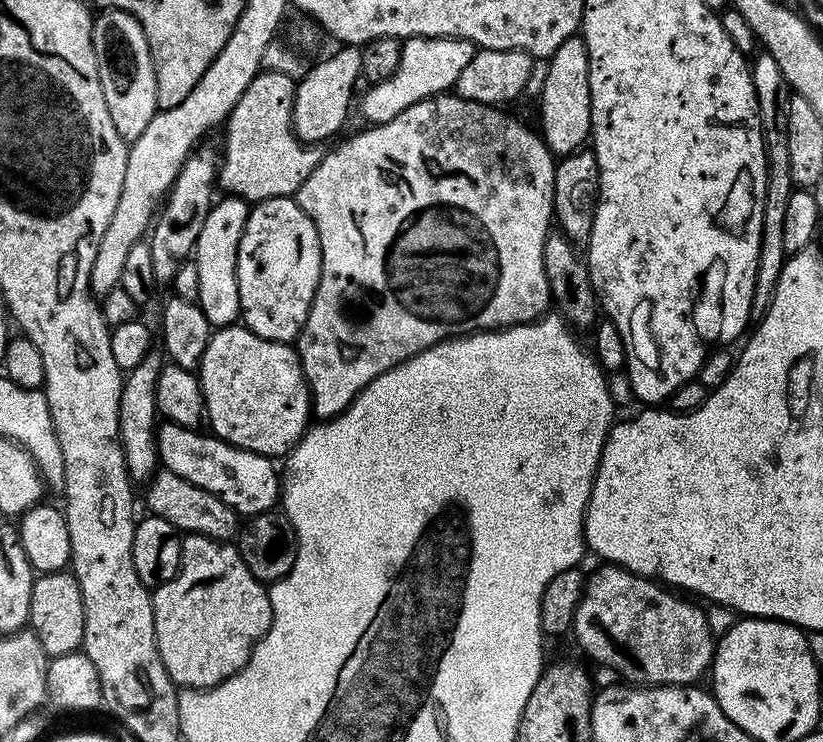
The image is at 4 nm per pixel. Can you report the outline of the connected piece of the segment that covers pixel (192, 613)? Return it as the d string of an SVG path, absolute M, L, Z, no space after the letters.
M195 534L183 537L178 574L152 592L152 609L162 666L166 666L166 674L180 690L213 688L241 672L250 654L256 649L257 642L272 625L272 603L268 597L268 588L258 578L254 578L250 570L246 570L246 562L242 562L240 551L231 543Z

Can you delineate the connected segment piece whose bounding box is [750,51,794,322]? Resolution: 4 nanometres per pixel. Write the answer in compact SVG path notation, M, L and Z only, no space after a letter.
M761 51L751 61L750 67L754 94L760 111L760 129L764 132L764 153L768 159L766 198L762 206L762 238L758 250L758 270L752 299L752 320L758 322L764 317L774 298L778 278L784 269L784 261L790 255L786 250L786 205L790 203L790 194L794 190L794 185L790 178L790 149L786 143L786 110L790 95L788 83L782 70L778 70L778 62L774 62L772 55L766 51Z

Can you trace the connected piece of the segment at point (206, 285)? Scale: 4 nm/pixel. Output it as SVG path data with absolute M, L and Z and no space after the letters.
M231 194L217 199L206 214L206 226L198 234L194 263L198 270L198 298L202 314L206 314L213 329L235 325L240 320L240 299L238 298L238 242L246 226L250 211L249 201Z

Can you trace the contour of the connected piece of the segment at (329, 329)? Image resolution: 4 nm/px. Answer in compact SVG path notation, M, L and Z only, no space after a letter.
M455 94L431 96L402 110L402 114L390 122L373 124L365 129L365 132L342 141L333 152L325 151L310 178L302 182L294 197L318 230L322 254L318 290L312 299L310 314L294 341L308 383L308 393L312 395L312 411L320 418L340 415L352 405L363 388L370 386L374 378L417 356L422 350L433 348L443 340L481 330L503 330L515 328L517 324L530 324L541 319L553 303L550 286L546 282L546 266L542 266L542 246L546 246L546 238L554 224L552 203L558 160L544 145L544 137L539 131L527 128L503 107L470 102Z

